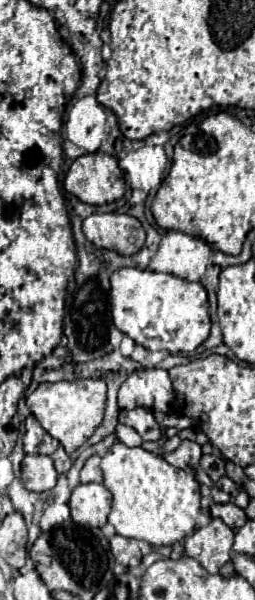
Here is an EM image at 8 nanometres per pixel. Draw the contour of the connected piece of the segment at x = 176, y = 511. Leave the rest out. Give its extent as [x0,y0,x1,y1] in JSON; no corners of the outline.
[102,441,200,547]

